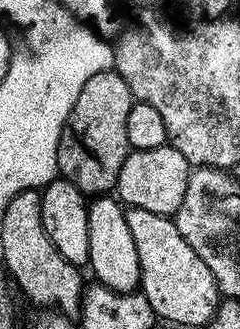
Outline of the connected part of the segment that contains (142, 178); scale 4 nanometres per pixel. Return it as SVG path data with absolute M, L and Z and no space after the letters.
M169 144L147 150L131 149L120 168L116 198L127 207L142 208L144 212L156 212L173 216L184 198L184 188L188 186L192 167L188 159L180 156L176 148Z

